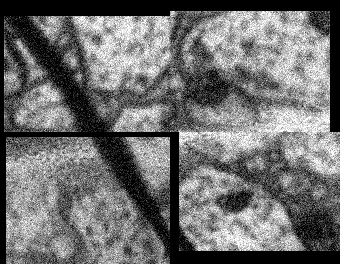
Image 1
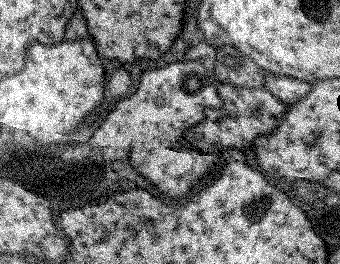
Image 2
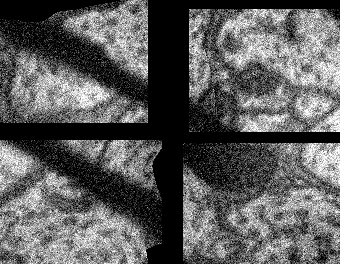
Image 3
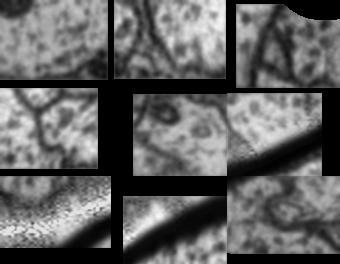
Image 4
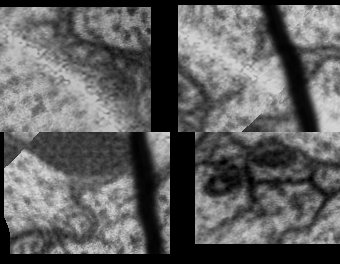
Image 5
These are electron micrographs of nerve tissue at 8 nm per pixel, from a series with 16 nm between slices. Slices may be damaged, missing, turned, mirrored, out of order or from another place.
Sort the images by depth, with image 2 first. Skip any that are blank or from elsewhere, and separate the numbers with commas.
2, 1, 4, 5, 3

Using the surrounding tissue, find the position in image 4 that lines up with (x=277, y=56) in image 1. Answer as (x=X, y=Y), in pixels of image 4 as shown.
(x=57, y=37)

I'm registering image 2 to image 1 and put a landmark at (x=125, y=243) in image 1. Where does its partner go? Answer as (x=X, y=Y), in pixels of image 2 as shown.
(x=114, y=246)

